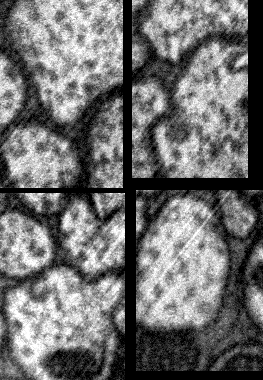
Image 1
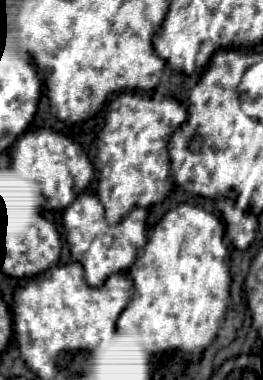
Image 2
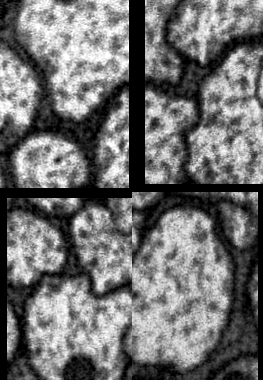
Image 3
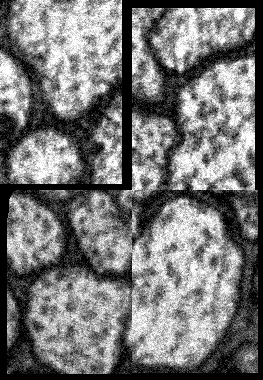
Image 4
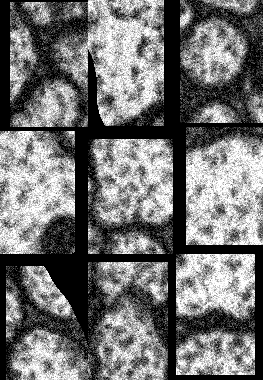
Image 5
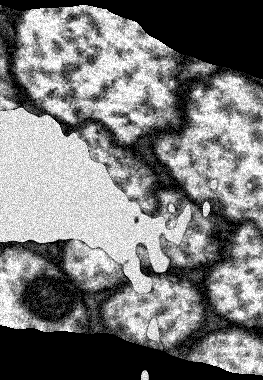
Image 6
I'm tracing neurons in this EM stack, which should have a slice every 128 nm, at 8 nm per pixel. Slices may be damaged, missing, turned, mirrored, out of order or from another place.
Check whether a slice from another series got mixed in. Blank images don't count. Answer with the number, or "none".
none

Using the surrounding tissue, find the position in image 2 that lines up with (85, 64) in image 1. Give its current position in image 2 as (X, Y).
(94, 66)

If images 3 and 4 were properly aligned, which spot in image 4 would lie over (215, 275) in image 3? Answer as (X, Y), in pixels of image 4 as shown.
(215, 266)

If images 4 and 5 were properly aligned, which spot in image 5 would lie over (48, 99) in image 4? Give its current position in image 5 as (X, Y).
(234, 113)

